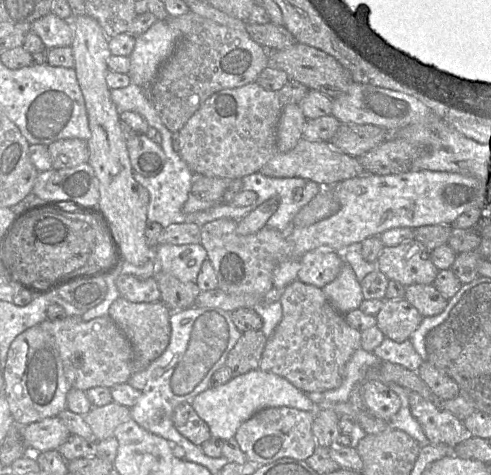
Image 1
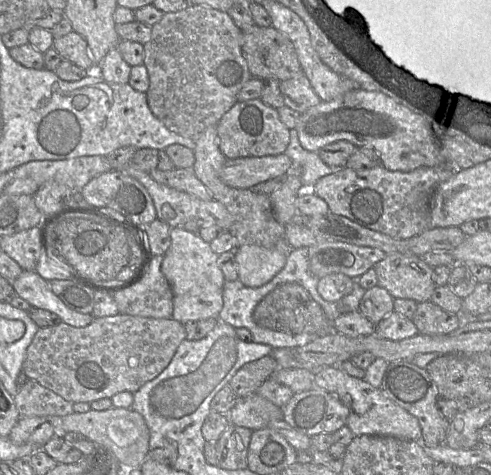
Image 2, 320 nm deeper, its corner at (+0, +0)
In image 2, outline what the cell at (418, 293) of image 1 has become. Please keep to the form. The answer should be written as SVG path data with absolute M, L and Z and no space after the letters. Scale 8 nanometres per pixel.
M420 302L411 319L420 334L445 335L461 326L459 316L443 310L431 302Z

